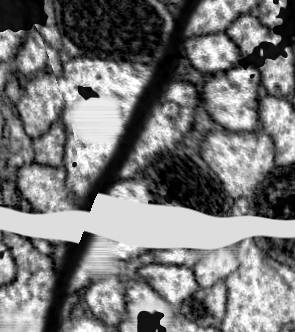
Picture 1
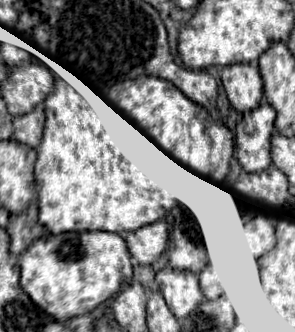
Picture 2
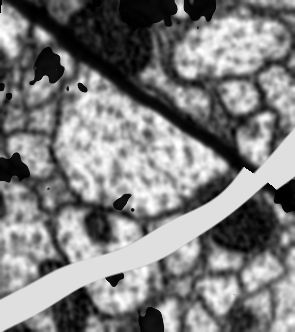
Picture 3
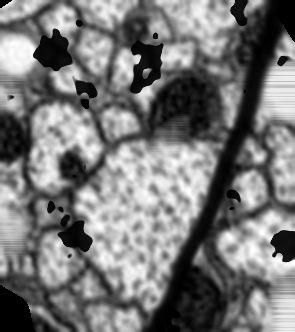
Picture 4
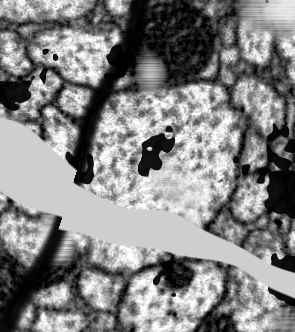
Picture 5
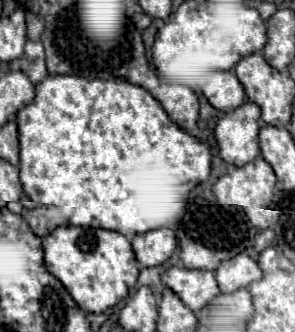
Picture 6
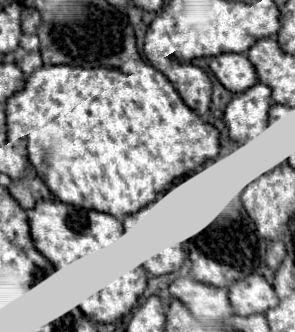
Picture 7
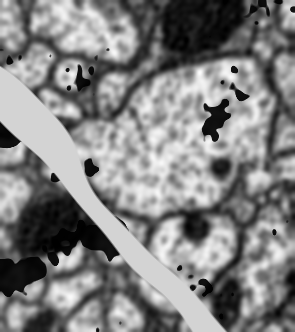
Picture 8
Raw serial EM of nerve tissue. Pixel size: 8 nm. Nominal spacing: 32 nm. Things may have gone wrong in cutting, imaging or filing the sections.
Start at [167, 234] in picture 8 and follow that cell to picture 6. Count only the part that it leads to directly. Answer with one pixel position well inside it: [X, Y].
[98, 267]

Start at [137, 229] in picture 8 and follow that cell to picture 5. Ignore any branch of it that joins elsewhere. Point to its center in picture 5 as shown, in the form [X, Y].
[100, 292]

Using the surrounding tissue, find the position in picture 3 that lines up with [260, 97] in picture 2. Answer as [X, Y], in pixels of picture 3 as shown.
[261, 103]

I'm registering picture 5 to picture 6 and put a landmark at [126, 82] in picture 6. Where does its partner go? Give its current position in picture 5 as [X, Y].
[131, 89]

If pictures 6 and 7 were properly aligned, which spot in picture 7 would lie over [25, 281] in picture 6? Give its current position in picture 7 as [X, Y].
[14, 257]

